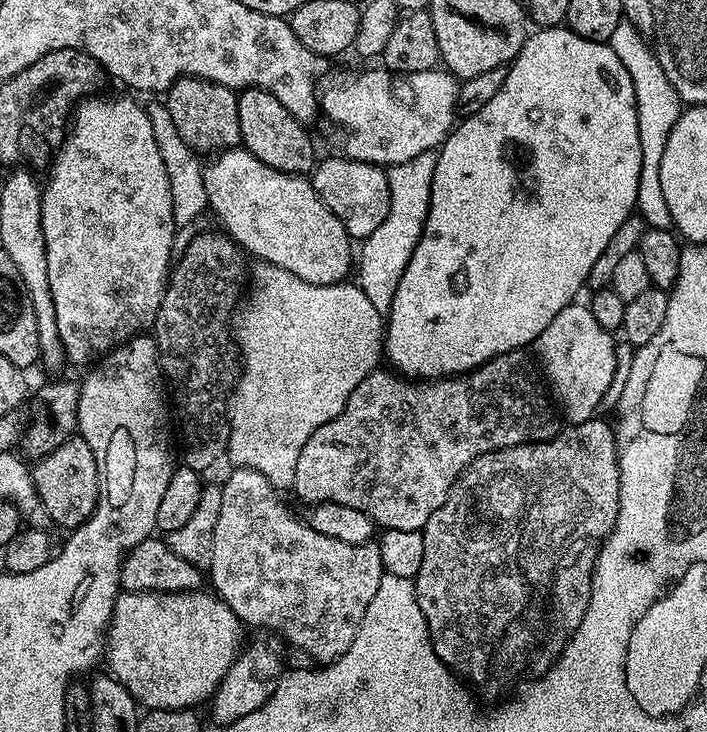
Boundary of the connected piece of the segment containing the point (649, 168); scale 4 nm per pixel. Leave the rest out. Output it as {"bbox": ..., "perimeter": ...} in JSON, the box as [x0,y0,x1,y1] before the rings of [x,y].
{"bbox":[610,22,682,228],"perimeter":[[[622,22],[614,30],[610,41],[614,54],[630,74],[634,82],[634,98],[638,110],[638,142],[642,150],[642,174],[638,178],[638,215],[648,228],[672,228],[670,210],[666,210],[666,198],[662,198],[662,185],[658,179],[658,166],[662,166],[662,150],[666,150],[666,138],[674,130],[682,111],[682,101],[674,86],[666,78],[666,70],[658,62],[653,47],[633,24]]]}

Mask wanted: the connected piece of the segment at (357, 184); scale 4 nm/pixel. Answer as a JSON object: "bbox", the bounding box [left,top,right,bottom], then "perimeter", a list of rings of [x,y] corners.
{"bbox":[310,154,390,241],"perimeter":[[[337,154],[329,160],[321,159],[310,179],[318,198],[322,198],[330,214],[342,222],[346,234],[353,241],[364,241],[378,230],[378,226],[382,226],[382,222],[386,222],[386,214],[390,214],[390,182],[387,171],[381,165],[349,160]]]}

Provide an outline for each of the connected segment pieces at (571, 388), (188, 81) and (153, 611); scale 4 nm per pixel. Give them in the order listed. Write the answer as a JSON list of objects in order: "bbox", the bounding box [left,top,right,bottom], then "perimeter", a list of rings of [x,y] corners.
[{"bbox":[534,303,617,425],"perimeter":[[[580,303],[567,304],[558,318],[554,318],[554,322],[550,322],[550,326],[546,326],[546,330],[542,330],[540,337],[534,341],[539,367],[563,419],[565,416],[569,425],[581,424],[597,415],[596,407],[603,402],[604,396],[609,395],[616,369],[617,341],[613,333],[598,326],[591,307]]]},{"bbox":[166,76,240,154],"perimeter":[[[184,76],[168,87],[166,105],[178,134],[197,154],[219,154],[240,144],[237,93],[233,89],[203,80],[197,76]]]},{"bbox":[104,590,244,711],"perimeter":[[[204,590],[188,591],[188,592],[125,592],[119,593],[115,602],[115,609],[112,611],[112,618],[105,637],[104,662],[108,664],[109,673],[115,677],[120,684],[126,686],[128,693],[135,698],[136,702],[149,711],[158,709],[191,709],[197,707],[196,704],[209,701],[216,688],[220,685],[222,678],[225,677],[226,671],[239,656],[241,648],[244,644],[242,638],[244,626],[240,619],[224,601],[213,593],[206,594]]]}]

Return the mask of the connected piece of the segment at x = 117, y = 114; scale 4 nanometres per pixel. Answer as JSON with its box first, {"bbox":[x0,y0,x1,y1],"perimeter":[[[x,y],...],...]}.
{"bbox":[42,96,178,365],"perimeter":[[[120,96],[117,100],[85,98],[75,105],[74,115],[70,120],[70,131],[65,135],[64,145],[50,164],[52,177],[49,178],[48,184],[46,180],[42,188],[42,234],[46,242],[46,274],[50,274],[50,298],[54,298],[54,318],[58,322],[58,334],[69,365],[84,363],[87,365],[97,358],[107,356],[132,337],[147,333],[155,325],[160,297],[164,295],[164,285],[168,282],[170,265],[174,260],[172,243],[176,240],[178,227],[172,213],[170,181],[167,178],[166,165],[158,152],[158,144],[154,140],[154,131],[151,129],[147,111],[143,107],[140,109],[131,100],[133,97],[128,96]]]}

